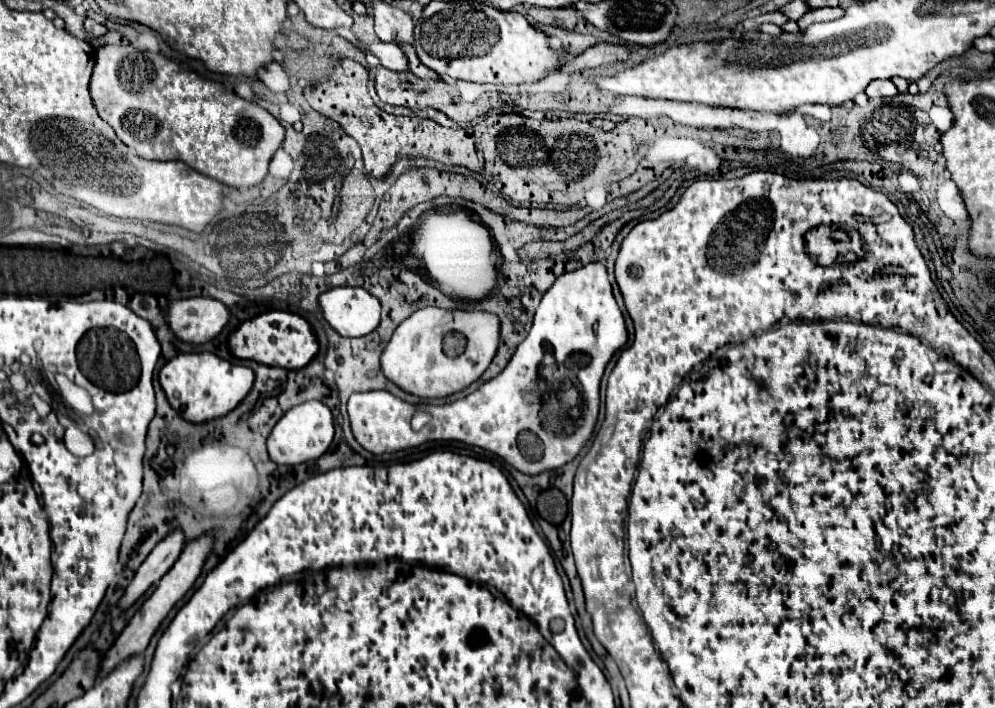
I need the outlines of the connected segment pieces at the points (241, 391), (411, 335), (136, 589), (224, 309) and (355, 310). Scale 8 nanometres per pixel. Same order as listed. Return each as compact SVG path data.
M179 353L167 361L159 371L159 383L173 405L187 421L203 423L233 411L241 399L251 391L255 373L251 367L235 365L215 353Z
M423 307L407 317L393 333L381 357L389 381L419 397L447 397L469 387L491 365L501 339L495 313Z
M173 529L163 541L155 545L155 549L149 553L145 563L135 573L135 579L127 587L127 593L119 601L119 609L131 607L151 585L159 583L159 579L169 571L169 567L179 559L185 545L185 533L181 529Z
M211 297L173 301L167 311L167 321L173 333L185 343L207 343L215 339L229 319L229 307Z
M333 287L319 297L329 325L343 337L363 337L381 323L381 303L363 287Z

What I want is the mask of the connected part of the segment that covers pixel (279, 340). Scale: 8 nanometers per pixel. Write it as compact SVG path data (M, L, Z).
M267 311L241 323L239 329L229 335L229 349L239 359L253 359L269 367L303 369L319 353L319 341L309 321L301 315L291 311Z

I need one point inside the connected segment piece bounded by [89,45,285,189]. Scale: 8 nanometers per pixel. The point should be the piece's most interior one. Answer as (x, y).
(162, 115)

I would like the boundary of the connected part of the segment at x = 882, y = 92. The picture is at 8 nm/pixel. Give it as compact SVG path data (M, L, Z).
M871 81L869 87L865 89L865 93L869 99L891 97L891 95L897 95L897 87L893 85L893 81Z

